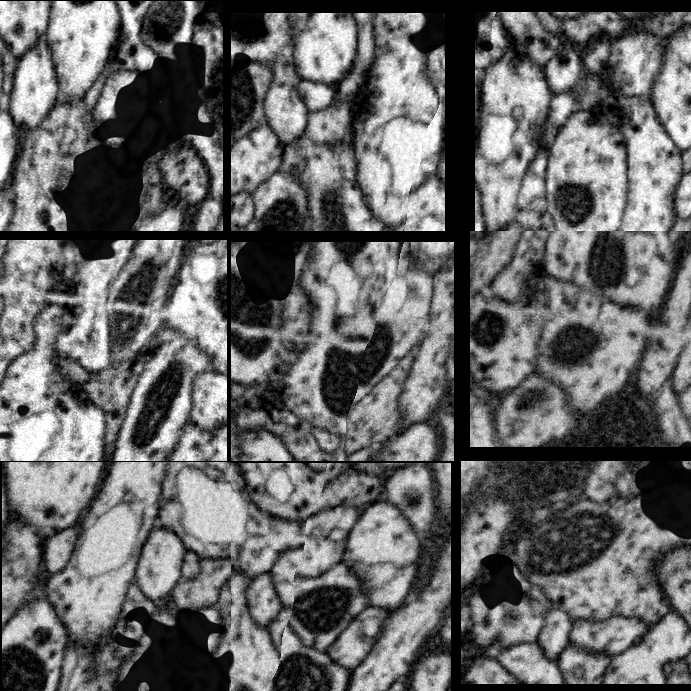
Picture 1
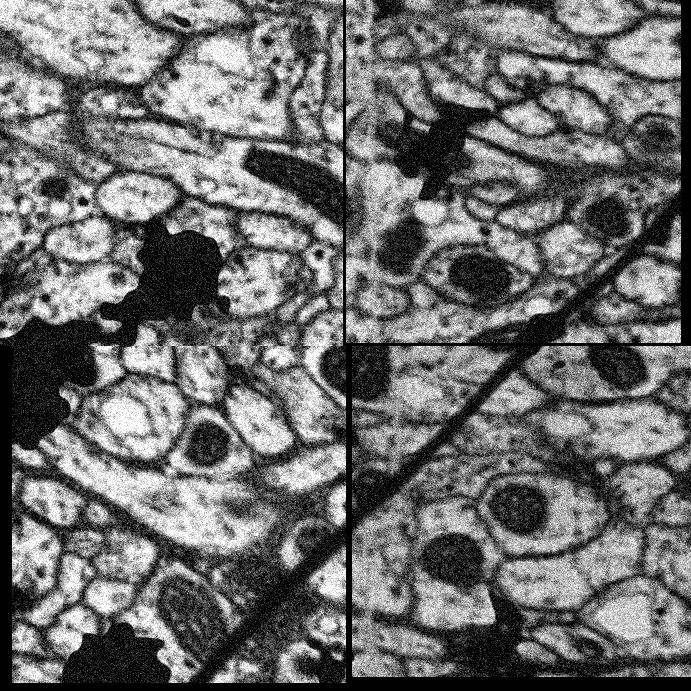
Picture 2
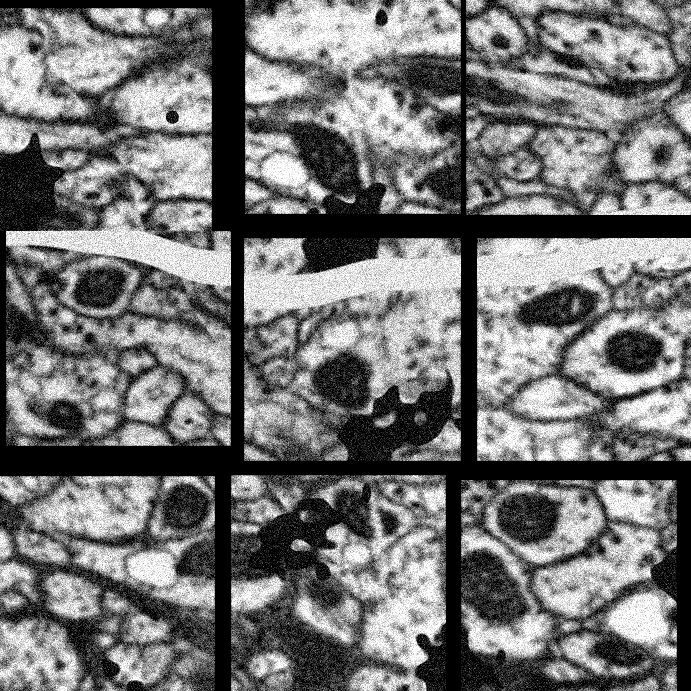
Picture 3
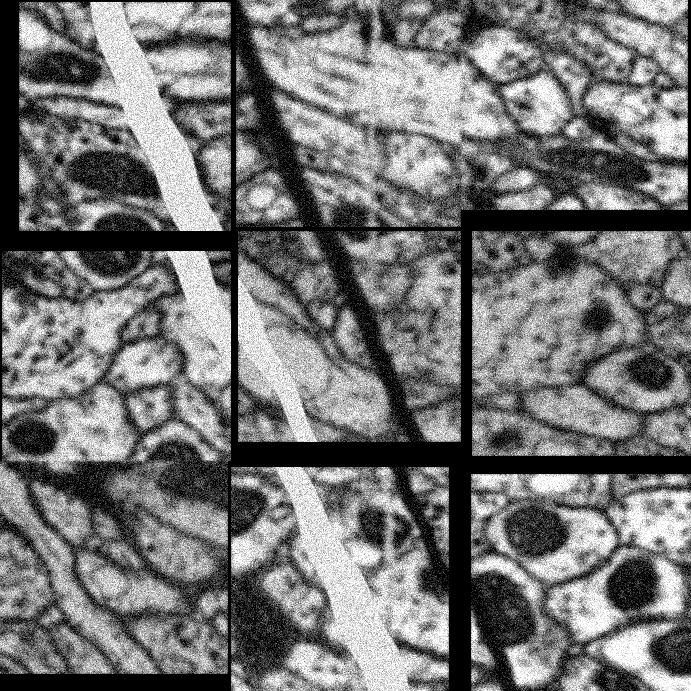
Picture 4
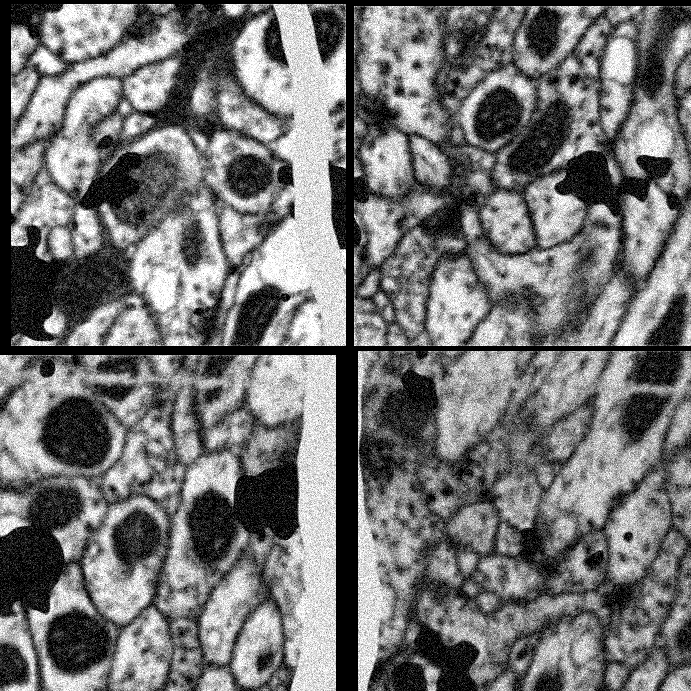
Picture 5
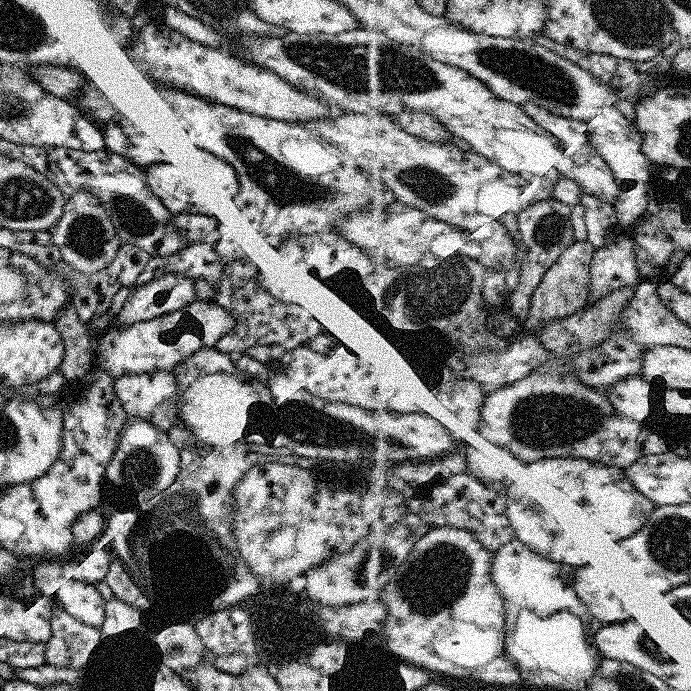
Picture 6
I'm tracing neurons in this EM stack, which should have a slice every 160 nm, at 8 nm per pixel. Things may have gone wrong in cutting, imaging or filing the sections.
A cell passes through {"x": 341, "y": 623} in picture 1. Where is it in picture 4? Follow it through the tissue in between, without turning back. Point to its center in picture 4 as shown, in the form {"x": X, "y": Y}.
{"x": 26, "y": 346}

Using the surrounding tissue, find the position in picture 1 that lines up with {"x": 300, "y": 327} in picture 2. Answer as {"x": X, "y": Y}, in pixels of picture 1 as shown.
{"x": 302, "y": 418}

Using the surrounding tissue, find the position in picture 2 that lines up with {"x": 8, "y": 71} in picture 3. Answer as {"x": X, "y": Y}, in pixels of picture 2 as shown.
{"x": 61, "y": 11}

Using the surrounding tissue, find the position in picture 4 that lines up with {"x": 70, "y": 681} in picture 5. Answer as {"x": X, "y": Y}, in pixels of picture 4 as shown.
{"x": 688, "y": 585}

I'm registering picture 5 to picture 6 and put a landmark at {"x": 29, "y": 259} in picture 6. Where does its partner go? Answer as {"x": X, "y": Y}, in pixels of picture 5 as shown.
{"x": 484, "y": 56}

